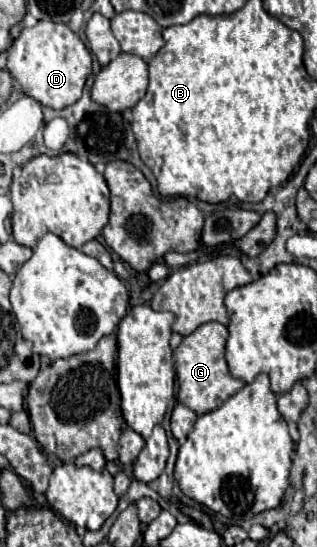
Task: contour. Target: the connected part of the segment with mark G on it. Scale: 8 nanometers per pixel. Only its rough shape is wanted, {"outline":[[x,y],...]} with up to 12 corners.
{"outline":[[204,323],[172,355],[178,401],[196,415],[244,387],[228,329]]}

